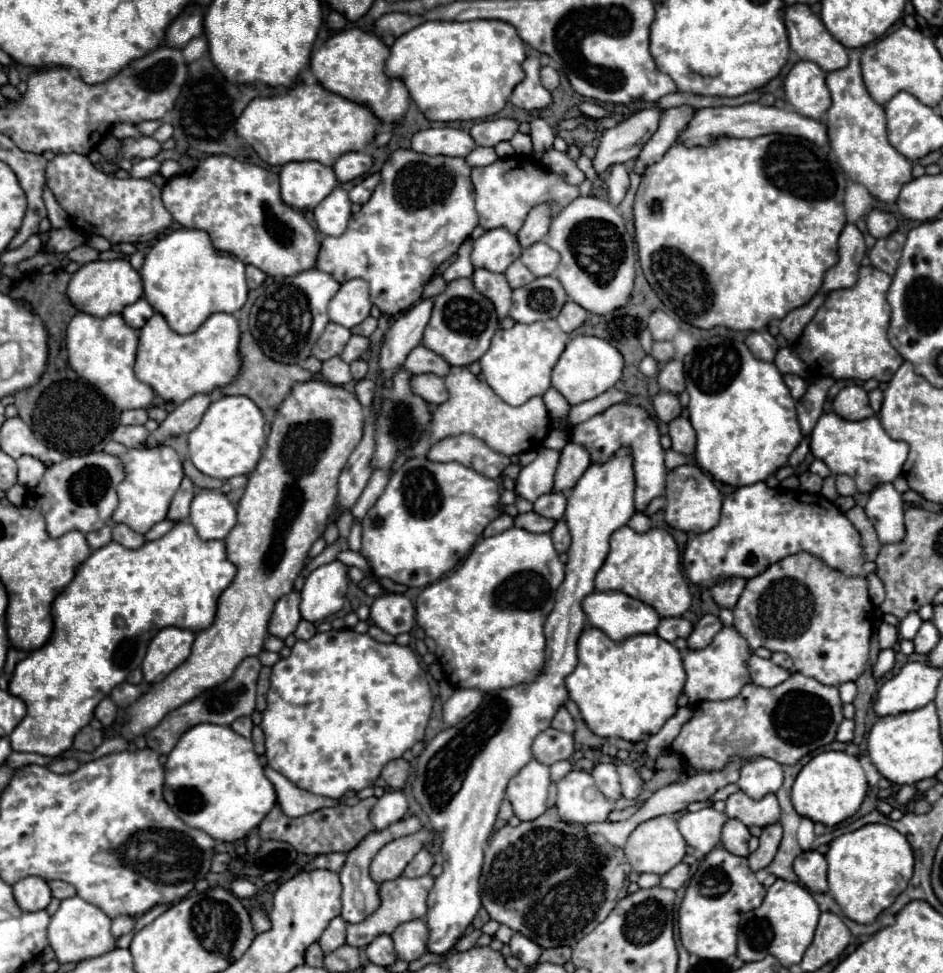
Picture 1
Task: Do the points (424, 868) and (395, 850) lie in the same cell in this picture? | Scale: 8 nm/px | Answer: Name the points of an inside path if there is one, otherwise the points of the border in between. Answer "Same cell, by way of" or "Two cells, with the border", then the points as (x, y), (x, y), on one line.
Two cells, with the border (403, 874), (404, 869), (408, 866), (408, 863), (410, 863), (410, 861), (416, 856), (416, 853), (418, 853), (420, 849), (429, 847)

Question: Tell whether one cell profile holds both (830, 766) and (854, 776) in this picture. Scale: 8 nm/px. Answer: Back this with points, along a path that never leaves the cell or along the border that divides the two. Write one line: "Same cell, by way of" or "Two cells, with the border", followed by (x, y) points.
Same cell, by way of (842, 776)

